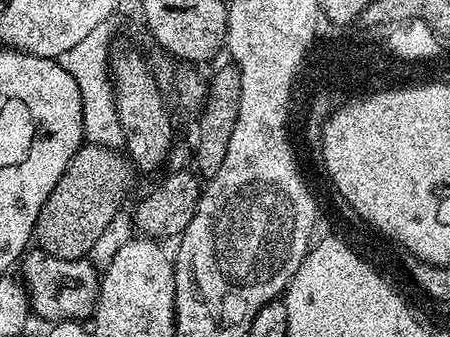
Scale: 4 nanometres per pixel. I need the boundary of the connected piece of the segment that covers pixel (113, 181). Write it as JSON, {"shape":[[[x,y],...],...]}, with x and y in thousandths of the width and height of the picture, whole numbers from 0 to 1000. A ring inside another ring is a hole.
{"shape":[[[198,421],[176,436],[89,620],[73,691],[82,730],[116,763],[193,766],[222,691],[273,623],[271,588],[289,555],[287,501],[282,463],[269,445]]]}

